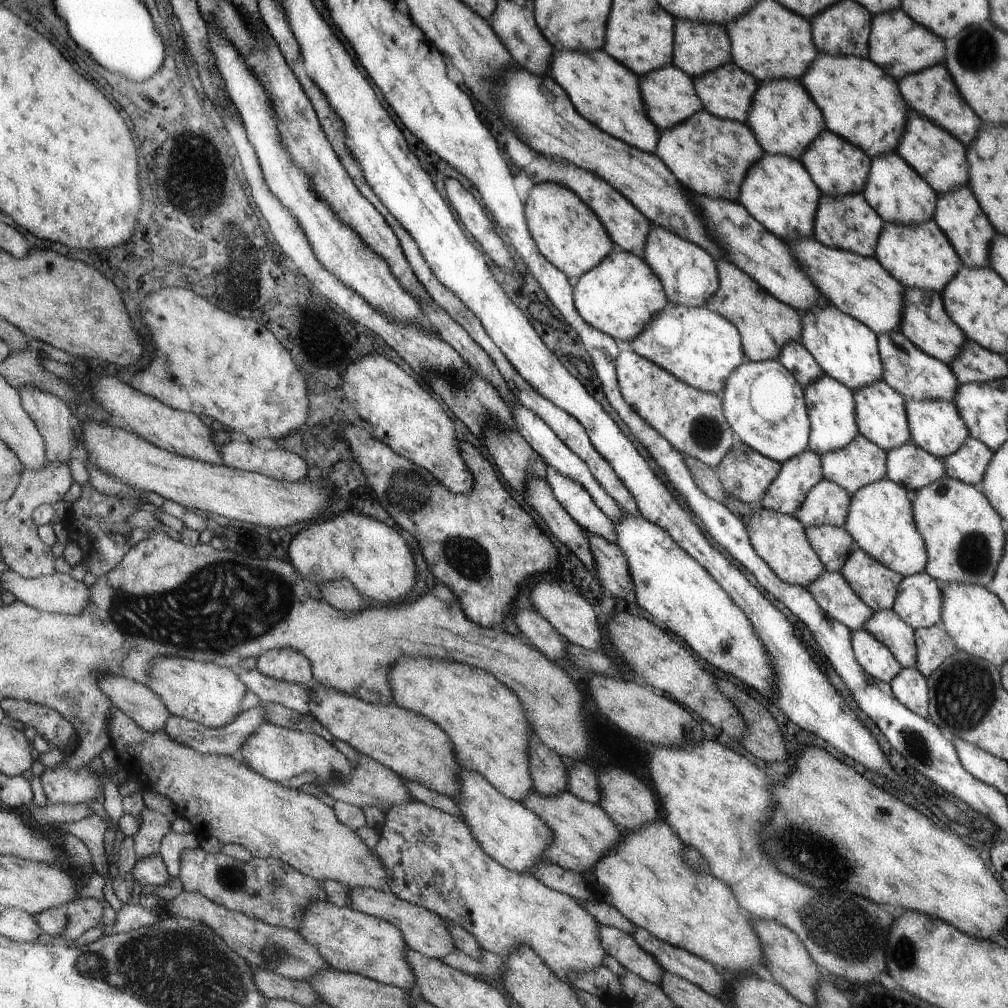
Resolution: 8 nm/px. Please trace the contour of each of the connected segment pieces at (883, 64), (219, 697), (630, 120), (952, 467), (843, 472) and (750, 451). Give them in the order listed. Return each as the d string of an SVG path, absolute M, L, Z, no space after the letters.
M902 8L878 13L871 20L869 59L880 65L880 68L886 70L897 81L906 75L919 73L928 67L934 67L935 64L944 63L946 56L946 40L912 20Z
M180 656L160 657L147 672L147 684L172 715L181 716L209 727L223 727L240 714L240 700L246 694L246 685L232 670L214 663L203 663Z
M602 49L590 52L556 51L549 74L567 91L568 96L572 96L571 101L576 108L580 108L580 112L584 112L584 116L588 116L588 120L592 120L592 124L600 124L604 132L644 152L656 151L662 132L647 117L639 86L640 76L627 65Z
M971 437L958 451L942 460L946 465L946 475L980 487L993 458L994 452L987 444Z
M862 435L856 436L847 447L823 453L820 456L823 461L824 478L839 484L852 495L862 487L866 487L867 484L887 476L887 452Z
M737 440L731 450L727 452L723 462L714 469L722 486L730 495L736 496L738 501L742 503L757 507L766 496L768 487L775 482L781 468L782 464L778 461L762 456L762 454L756 452L756 449L750 448L741 440Z

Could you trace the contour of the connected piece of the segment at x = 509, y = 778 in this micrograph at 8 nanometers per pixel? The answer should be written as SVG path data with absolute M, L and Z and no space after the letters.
M416 657L400 659L391 668L390 684L394 692L394 702L405 709L420 713L435 721L454 742L456 758L461 767L476 768L498 792L512 800L526 799L534 791L533 776L528 758L530 758L530 736L534 728L523 708L522 701L504 683L492 673L464 663L434 660L434 658Z

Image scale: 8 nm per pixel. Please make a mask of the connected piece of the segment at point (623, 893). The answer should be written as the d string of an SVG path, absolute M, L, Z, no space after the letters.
M664 818L653 820L637 831L624 833L623 839L611 848L603 858L595 864L592 871L584 874L594 896L617 908L636 927L648 930L660 940L683 948L690 954L699 956L714 966L722 966L726 970L752 972L752 964L763 964L762 942L754 924L740 906L732 888L712 874L695 873L683 861L683 848L686 845L680 840L679 833Z

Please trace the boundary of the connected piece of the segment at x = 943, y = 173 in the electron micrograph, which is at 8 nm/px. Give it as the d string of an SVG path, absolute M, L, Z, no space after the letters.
M912 108L907 110L907 126L904 127L903 139L900 139L896 152L916 169L919 176L927 180L936 194L956 191L970 184L970 162L967 160L966 145Z

